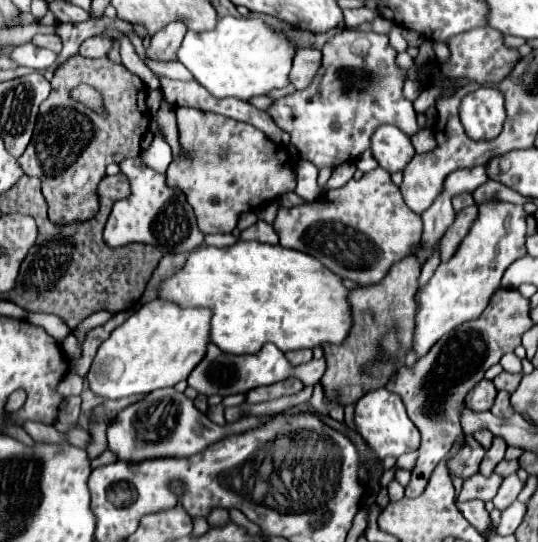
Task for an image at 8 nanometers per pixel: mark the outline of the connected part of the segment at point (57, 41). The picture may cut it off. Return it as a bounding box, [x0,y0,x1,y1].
[31,34,61,52]

